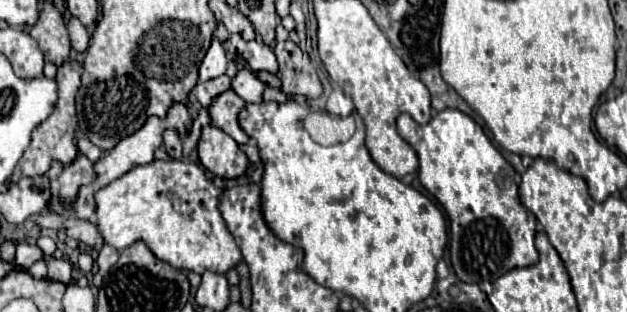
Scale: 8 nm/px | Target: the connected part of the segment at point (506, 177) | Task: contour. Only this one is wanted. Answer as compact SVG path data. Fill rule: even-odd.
M444 109L432 117L430 123L418 125L408 113L398 117L400 137L412 145L418 155L420 183L432 193L448 213L450 219L450 261L456 277L464 283L494 283L504 273L516 267L528 267L538 261L538 251L534 247L536 217L520 203L518 185L514 183L512 165L500 155L500 151L490 143L484 129L460 113L458 109Z

